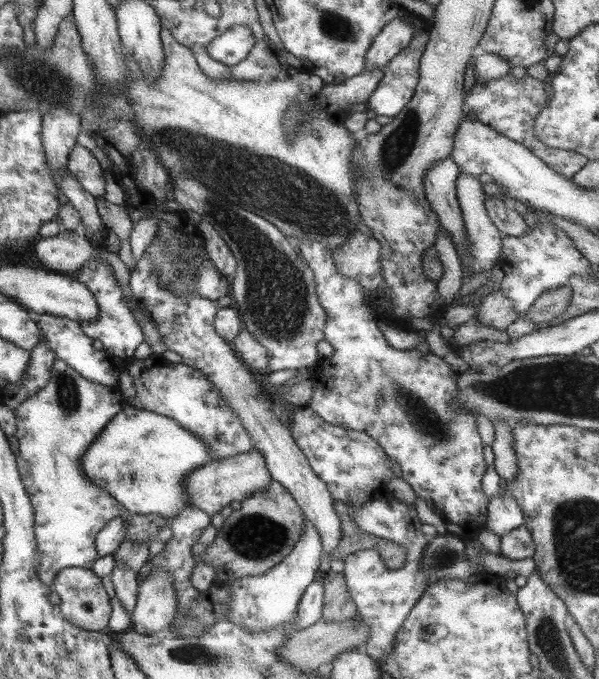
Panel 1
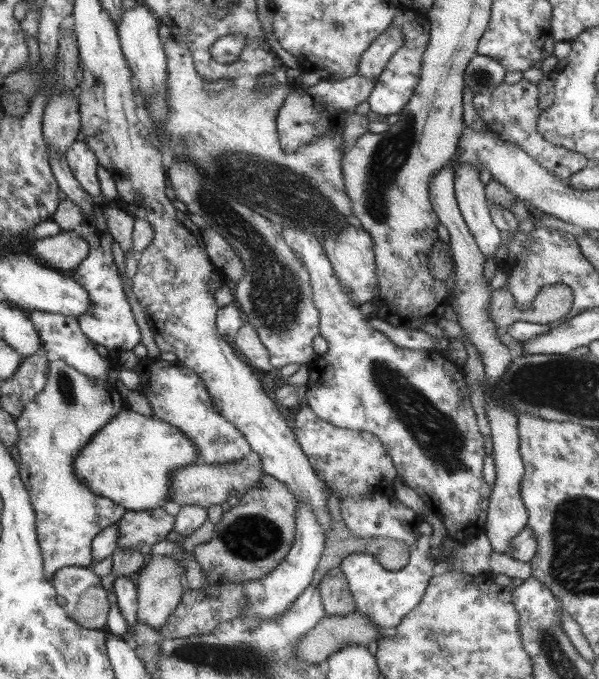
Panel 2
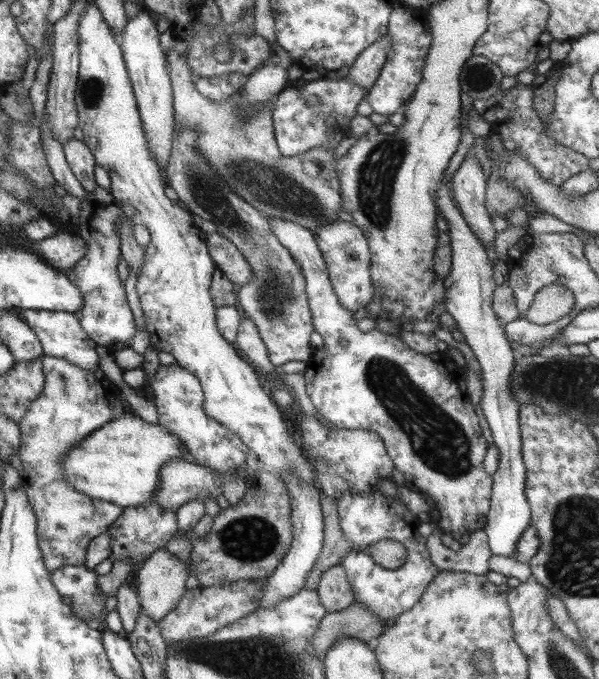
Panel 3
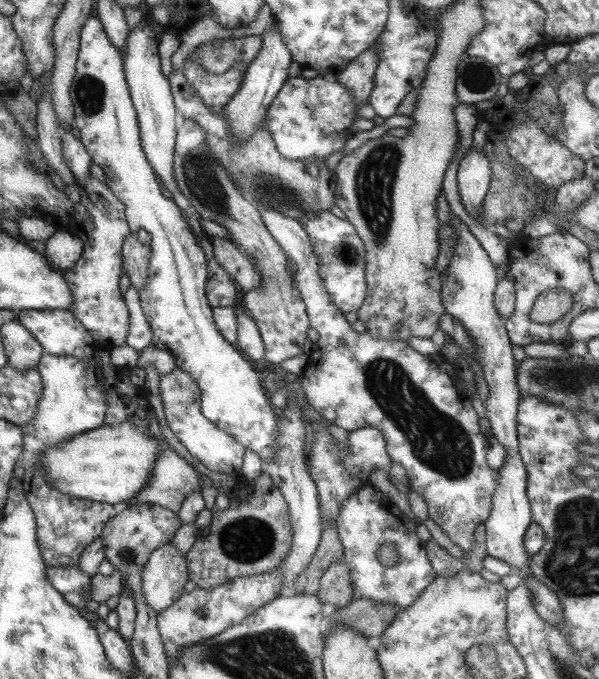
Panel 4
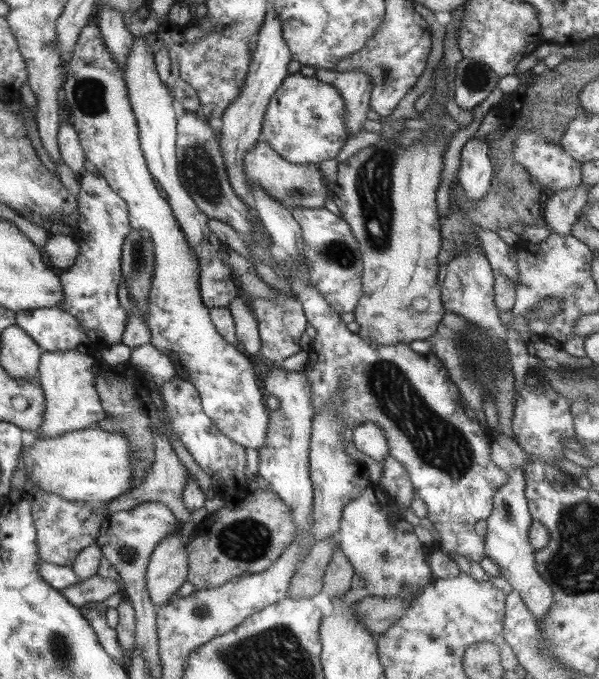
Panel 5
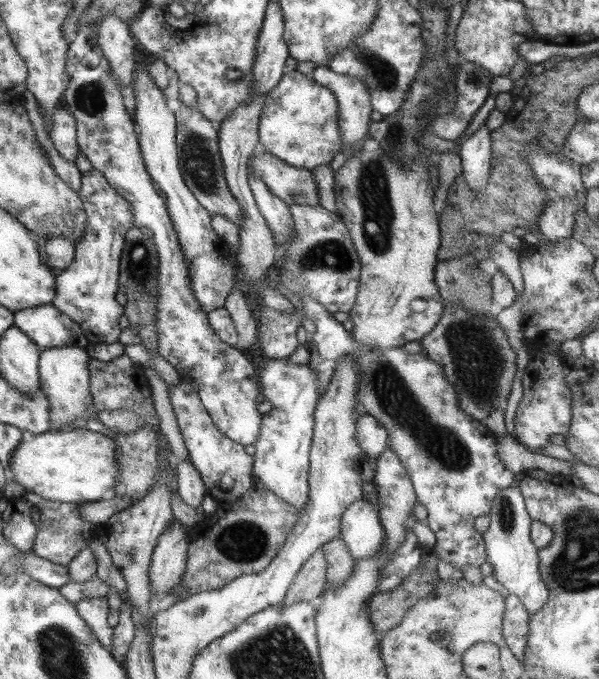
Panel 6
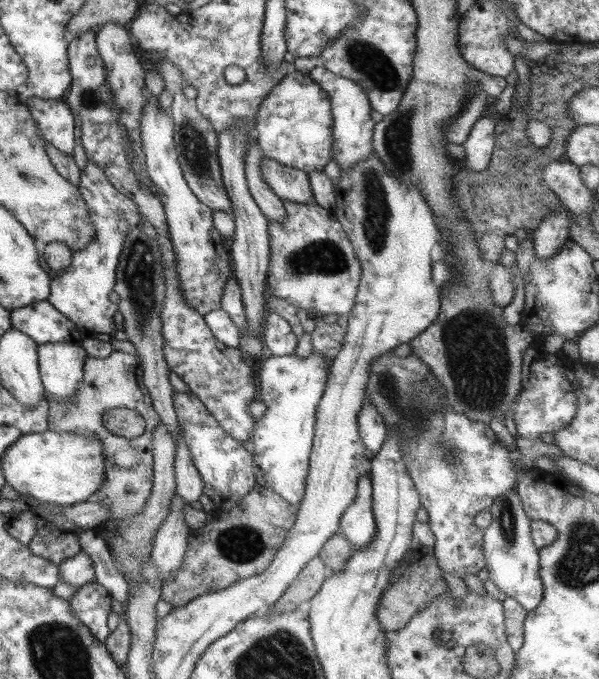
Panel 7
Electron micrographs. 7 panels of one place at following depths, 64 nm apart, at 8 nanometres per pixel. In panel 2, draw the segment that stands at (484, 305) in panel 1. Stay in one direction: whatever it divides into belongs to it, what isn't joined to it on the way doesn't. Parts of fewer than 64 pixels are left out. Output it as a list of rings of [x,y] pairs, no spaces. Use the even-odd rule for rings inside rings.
[[[566,285],[541,288],[530,308],[518,310],[514,296],[505,287],[492,290],[488,301],[490,320],[504,329],[516,322],[545,325],[566,316],[573,305],[573,290]]]

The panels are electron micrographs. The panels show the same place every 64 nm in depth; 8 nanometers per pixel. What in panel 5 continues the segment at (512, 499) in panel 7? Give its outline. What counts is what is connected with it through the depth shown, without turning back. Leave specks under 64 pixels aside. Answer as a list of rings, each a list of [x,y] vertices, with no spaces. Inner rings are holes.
[[[522,467],[508,471],[508,481],[496,491],[490,516],[485,519],[487,533],[485,556],[490,558],[501,570],[501,576],[512,584],[513,590],[522,595],[526,607],[538,619],[546,617],[554,606],[554,593],[551,587],[536,571],[535,552],[530,545],[528,533],[533,522],[529,511],[529,499],[525,495],[526,475]]]

